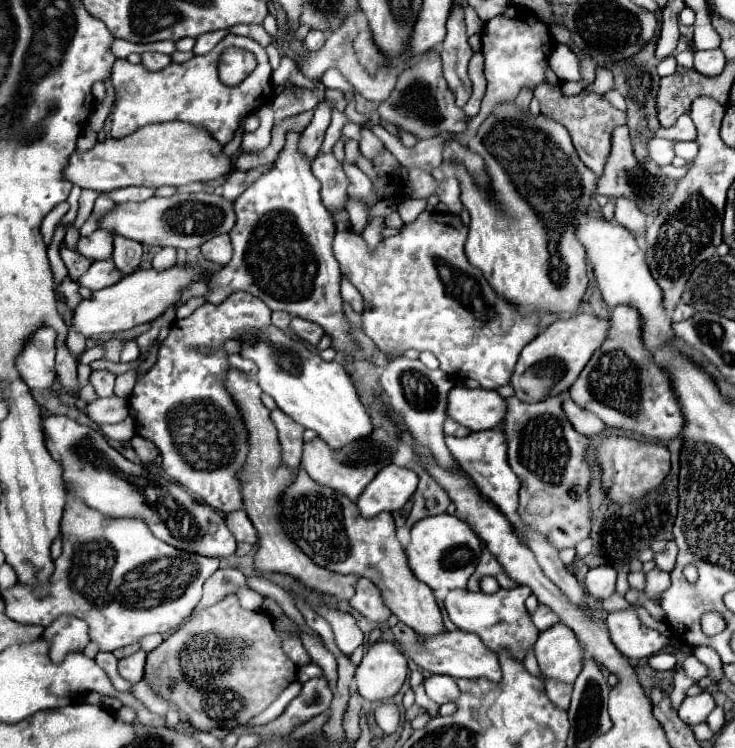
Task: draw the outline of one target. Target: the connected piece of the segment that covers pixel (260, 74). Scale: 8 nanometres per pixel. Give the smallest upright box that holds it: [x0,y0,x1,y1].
[111,35,273,145]

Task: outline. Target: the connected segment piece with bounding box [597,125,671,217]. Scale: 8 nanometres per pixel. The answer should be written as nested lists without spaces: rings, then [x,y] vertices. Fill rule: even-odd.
[[[627,125],[617,127],[617,129],[613,131],[611,155],[609,155],[607,165],[605,165],[603,177],[599,179],[597,191],[599,191],[601,195],[607,195],[607,197],[633,199],[633,201],[639,205],[639,209],[641,209],[645,215],[649,215],[649,217],[655,217],[655,215],[663,209],[665,201],[669,201],[669,197],[671,197],[669,187],[667,187],[663,181],[659,181],[655,175],[651,175],[647,169],[643,169],[643,167],[639,165],[639,161],[637,161],[637,157],[635,157],[635,153],[633,153],[633,143],[631,143],[631,139],[629,139],[629,129],[627,129]]]

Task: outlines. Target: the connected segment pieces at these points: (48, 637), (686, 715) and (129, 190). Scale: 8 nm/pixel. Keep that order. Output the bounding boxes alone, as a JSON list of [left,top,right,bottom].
[[43,617,89,663],[679,691,715,727],[107,187,155,203]]

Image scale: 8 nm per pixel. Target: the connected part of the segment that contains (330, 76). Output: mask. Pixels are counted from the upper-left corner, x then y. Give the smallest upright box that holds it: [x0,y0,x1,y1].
[321,68,353,103]

